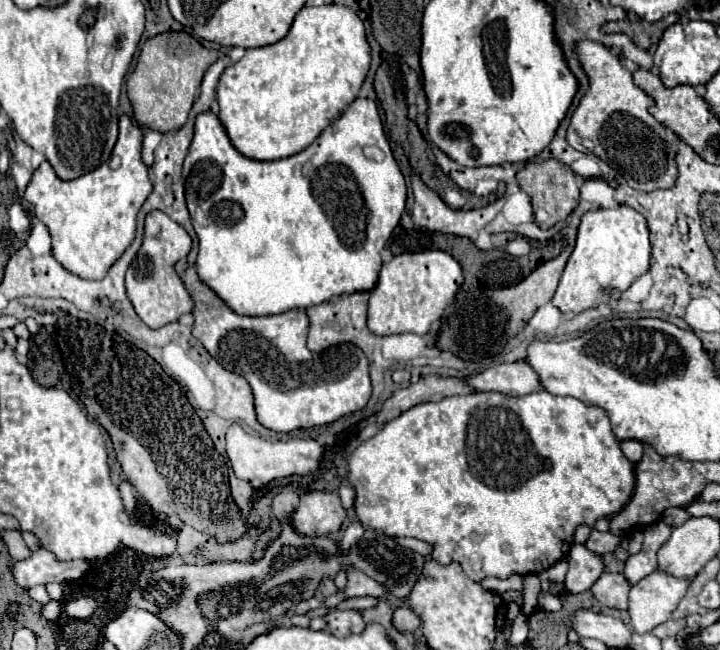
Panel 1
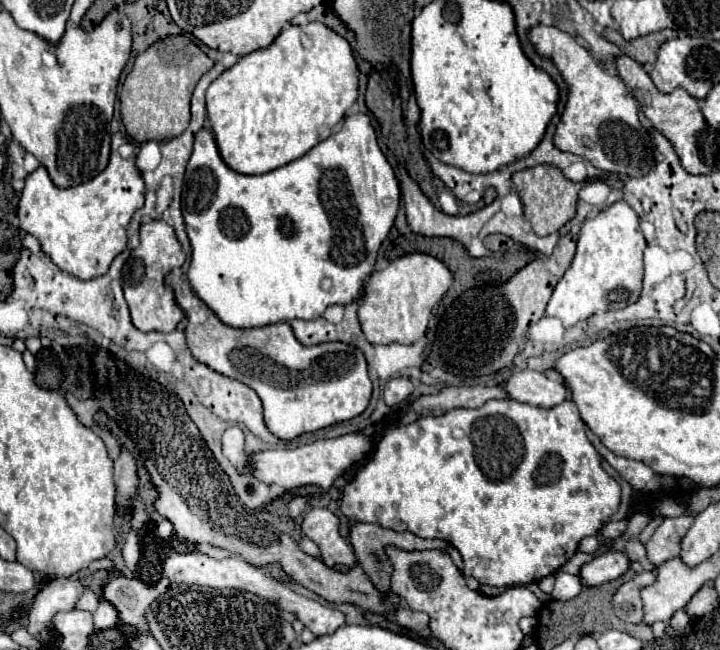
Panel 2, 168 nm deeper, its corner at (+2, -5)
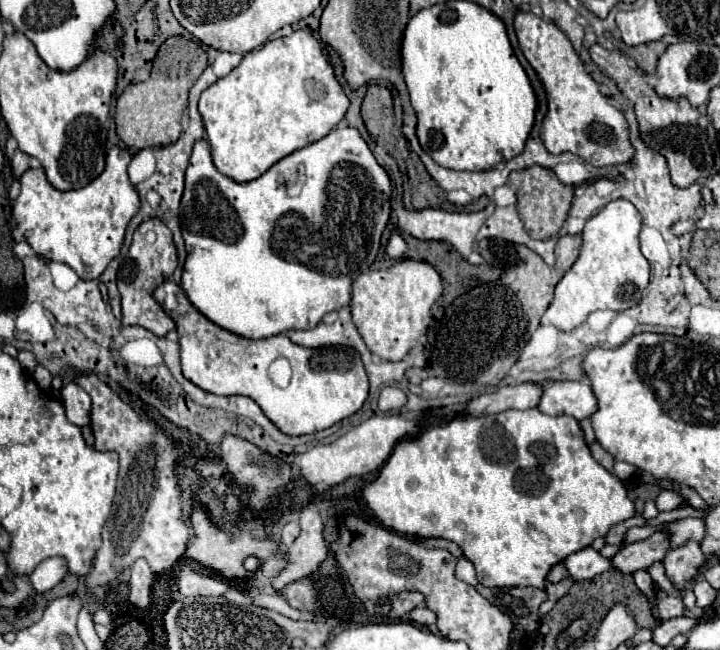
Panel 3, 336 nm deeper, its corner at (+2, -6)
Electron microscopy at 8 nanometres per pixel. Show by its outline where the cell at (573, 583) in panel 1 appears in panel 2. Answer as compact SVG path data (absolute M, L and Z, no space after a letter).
M609 551L605 555L595 557L591 563L583 565L583 569L579 571L583 585L587 587L595 587L613 579L619 579L621 575L627 573L631 561L627 557L627 553L621 551Z

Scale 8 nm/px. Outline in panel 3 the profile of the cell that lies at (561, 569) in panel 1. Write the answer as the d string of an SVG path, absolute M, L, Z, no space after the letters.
M591 546L589 548L583 548L575 554L571 554L567 560L565 560L565 566L569 568L569 574L575 582L581 582L581 580L589 580L605 570L611 568L611 560L609 558L601 558L597 550L593 550Z

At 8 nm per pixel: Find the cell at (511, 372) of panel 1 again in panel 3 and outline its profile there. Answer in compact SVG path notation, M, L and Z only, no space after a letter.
M545 380L539 386L543 394L539 398L537 408L543 414L551 414L551 416L569 414L577 420L583 420L597 410L597 400L591 392L591 386L583 380L575 380L575 382Z

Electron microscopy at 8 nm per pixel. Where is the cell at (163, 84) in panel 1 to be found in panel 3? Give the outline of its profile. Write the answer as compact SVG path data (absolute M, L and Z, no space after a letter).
M171 36L167 38L167 42L163 42L163 46L155 56L151 78L147 82L129 84L123 90L123 94L117 98L117 106L115 106L117 134L131 152L149 146L163 146L177 142L183 128L181 120L187 108L189 88L201 76L207 64L209 64L207 52L197 42L181 36Z

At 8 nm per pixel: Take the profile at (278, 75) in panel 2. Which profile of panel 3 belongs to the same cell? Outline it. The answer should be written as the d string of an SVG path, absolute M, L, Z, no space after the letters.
M295 30L291 36L269 40L245 54L237 68L211 84L199 98L199 112L209 136L213 164L235 182L251 182L295 150L325 138L341 122L347 108L349 98L335 76L335 66L325 46L309 30Z

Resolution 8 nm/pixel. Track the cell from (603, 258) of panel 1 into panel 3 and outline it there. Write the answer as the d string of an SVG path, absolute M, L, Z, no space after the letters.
M613 200L605 208L601 208L593 218L589 218L583 228L581 254L577 262L571 266L571 270L555 286L553 302L545 310L541 324L553 324L559 330L573 330L581 326L587 320L587 316L595 310L607 310L607 308L627 310L635 306L643 298L645 288L649 284L649 262L639 250L639 230L641 230L641 216L629 200Z

